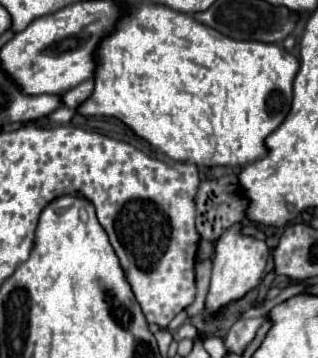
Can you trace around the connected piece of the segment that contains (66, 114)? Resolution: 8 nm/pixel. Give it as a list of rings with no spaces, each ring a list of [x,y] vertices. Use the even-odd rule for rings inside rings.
[[[59,106],[55,112],[51,112],[47,118],[51,120],[51,122],[57,122],[57,124],[67,124],[71,118],[73,118],[73,114],[75,114],[75,110],[71,110],[71,108],[65,108],[65,106]]]

